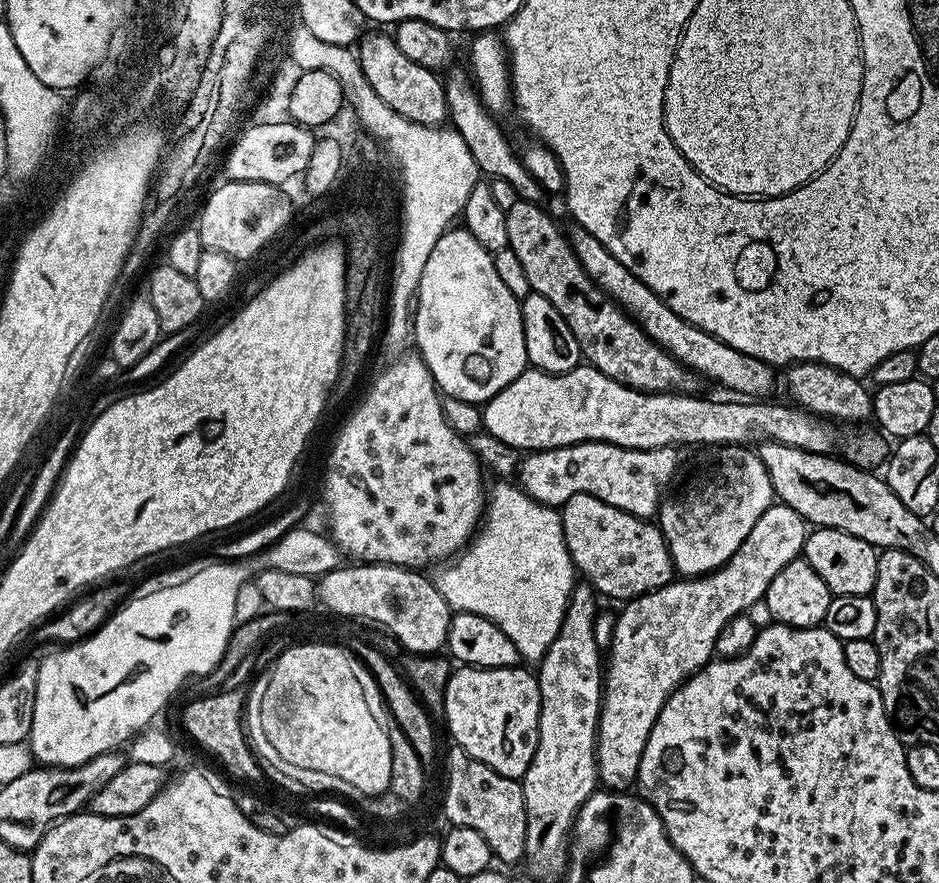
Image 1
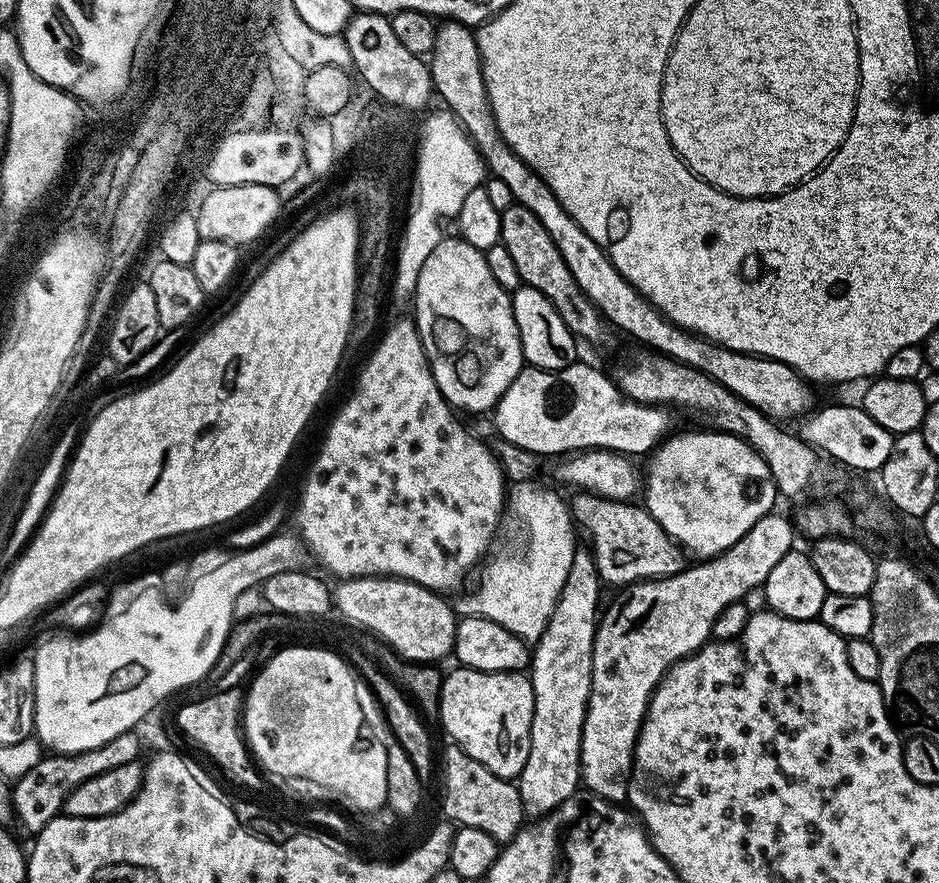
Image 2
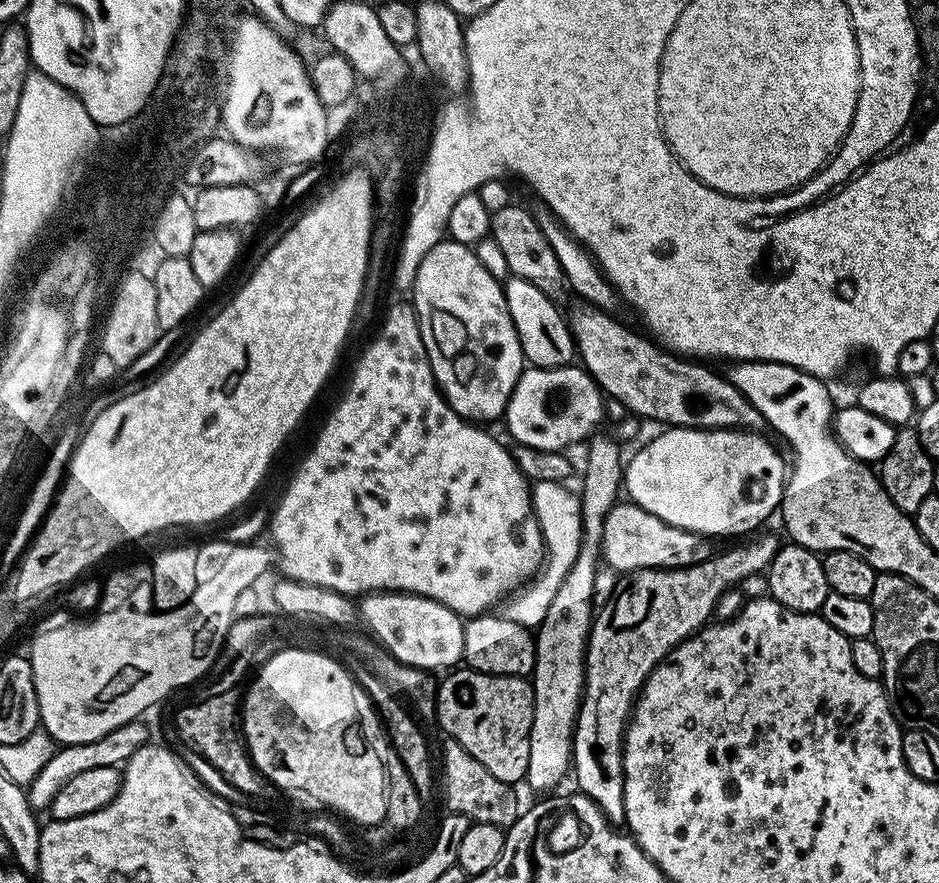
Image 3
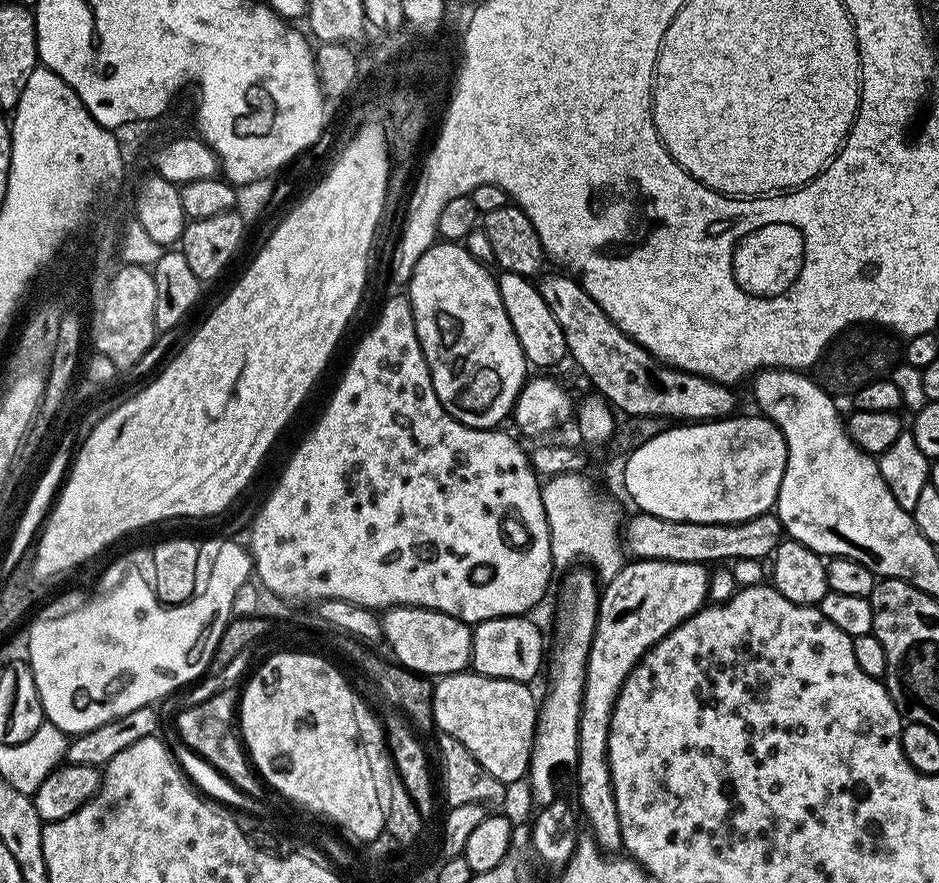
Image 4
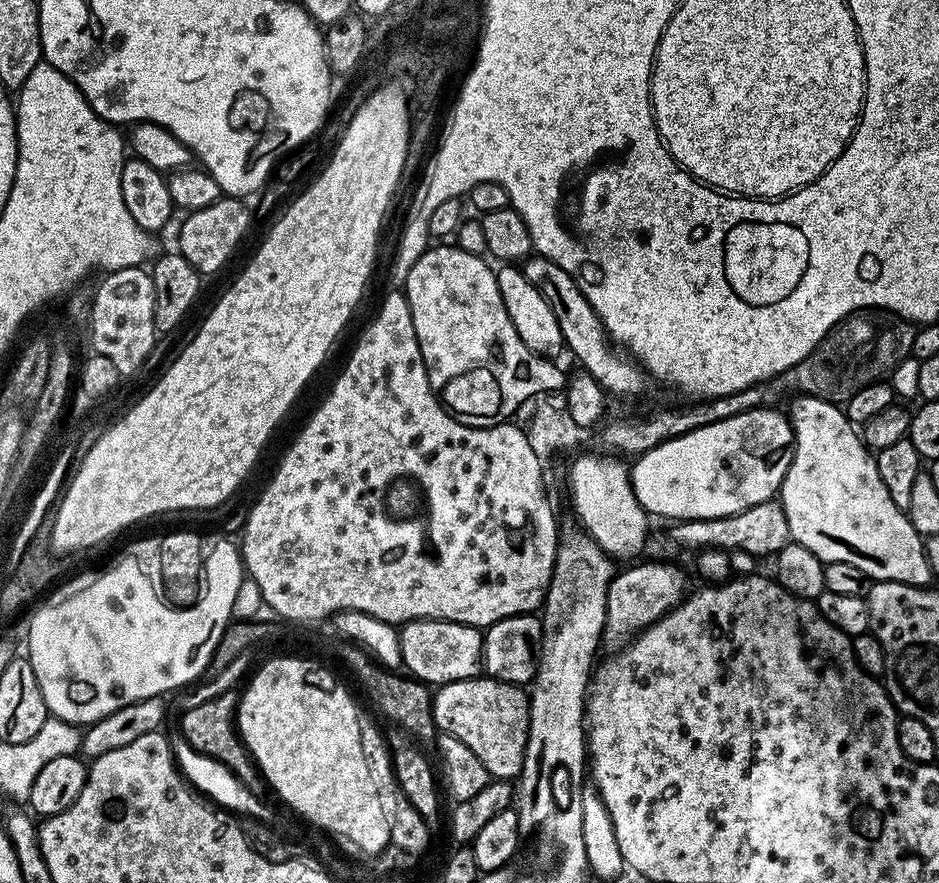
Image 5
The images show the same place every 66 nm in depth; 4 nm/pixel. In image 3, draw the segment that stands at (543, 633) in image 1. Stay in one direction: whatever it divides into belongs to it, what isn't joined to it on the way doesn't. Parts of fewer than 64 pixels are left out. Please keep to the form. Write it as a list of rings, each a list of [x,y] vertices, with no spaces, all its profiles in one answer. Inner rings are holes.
[[[538,482],[531,485],[532,511],[544,535],[545,558],[539,573],[532,577],[523,588],[517,588],[502,604],[502,615],[510,622],[518,622],[518,626],[529,630],[540,627],[542,618],[546,618],[546,610],[550,610],[550,602],[554,594],[558,594],[558,586],[562,586],[562,578],[570,574],[570,566],[574,566],[574,558],[578,558],[580,534],[584,531],[584,522],[580,519],[580,500],[564,484],[554,482]]]

